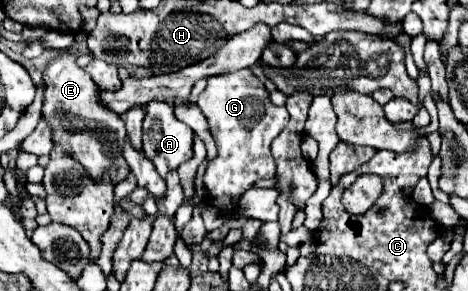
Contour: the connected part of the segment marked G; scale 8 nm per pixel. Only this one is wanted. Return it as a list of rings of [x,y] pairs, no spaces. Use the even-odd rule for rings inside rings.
[[[242,68],[224,76],[210,76],[196,104],[208,118],[218,148],[218,156],[208,164],[204,174],[204,186],[208,190],[206,202],[222,212],[232,212],[238,206],[240,196],[256,180],[274,176],[276,164],[270,154],[270,142],[288,124],[288,110],[270,100],[266,86],[252,68]]]

